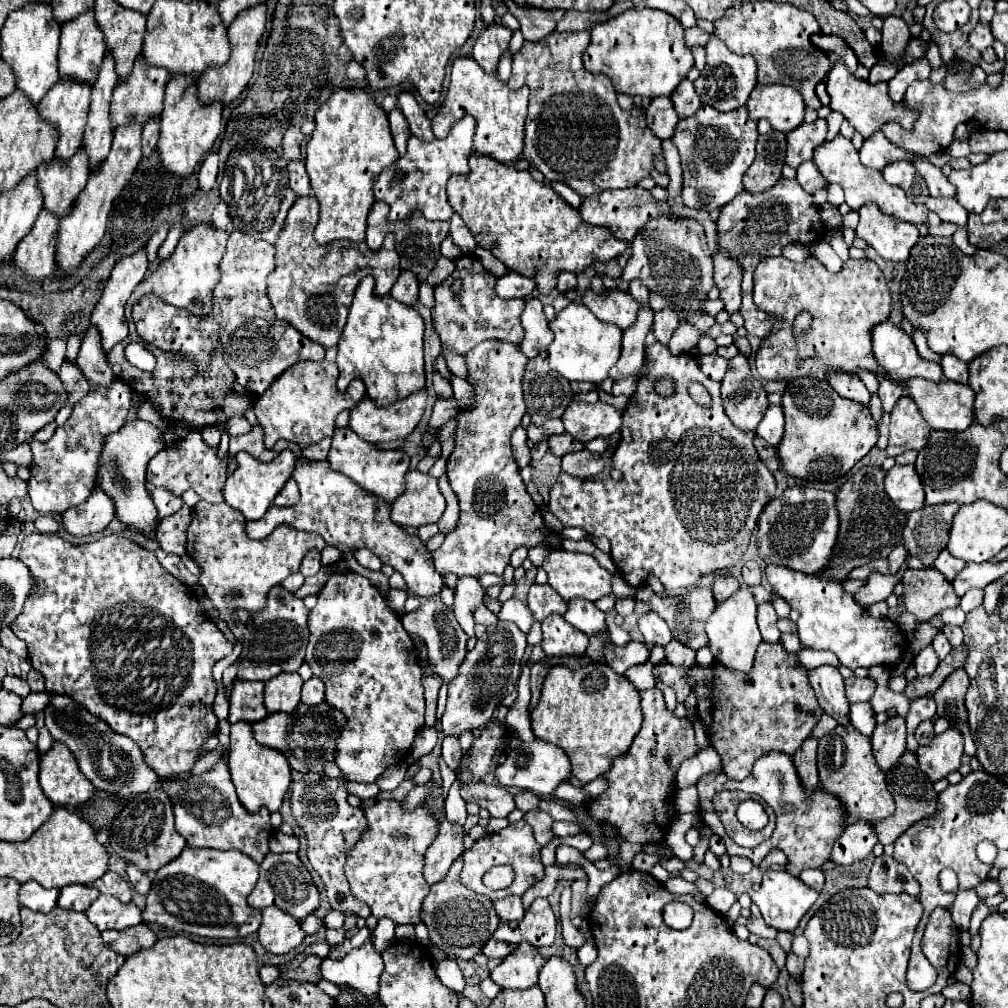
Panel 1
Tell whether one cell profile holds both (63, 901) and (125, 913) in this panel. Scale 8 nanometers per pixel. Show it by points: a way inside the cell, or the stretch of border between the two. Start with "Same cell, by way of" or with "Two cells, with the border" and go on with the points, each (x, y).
Two cells, with the border (85, 912), (90, 907), (90, 904), (94, 902), (94, 900), (98, 899), (98, 896), (100, 896), (101, 893)

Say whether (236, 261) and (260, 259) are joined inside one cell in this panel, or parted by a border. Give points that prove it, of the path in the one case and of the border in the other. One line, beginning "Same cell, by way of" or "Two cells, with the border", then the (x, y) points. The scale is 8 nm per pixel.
Same cell, by way of (248, 262)

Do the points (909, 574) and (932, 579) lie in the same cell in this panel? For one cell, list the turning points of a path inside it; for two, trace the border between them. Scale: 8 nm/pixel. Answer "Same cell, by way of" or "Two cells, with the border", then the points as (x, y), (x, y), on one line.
Same cell, by way of (921, 575)

